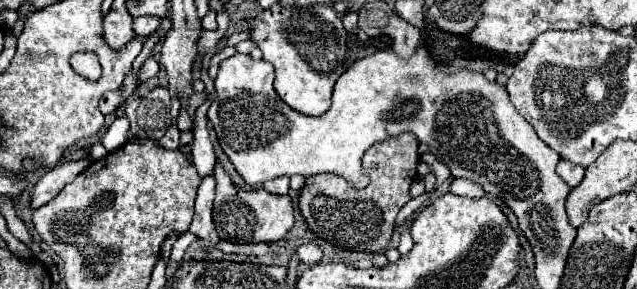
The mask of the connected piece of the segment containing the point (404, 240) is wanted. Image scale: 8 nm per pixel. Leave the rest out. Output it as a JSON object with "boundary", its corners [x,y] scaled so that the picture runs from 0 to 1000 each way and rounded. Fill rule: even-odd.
{"boundary":[[[650,740],[637,754],[631,796],[628,796],[628,851],[625,851],[625,872],[628,879],[641,879],[641,865],[647,858],[647,824],[644,824],[644,768],[650,761]]]}

